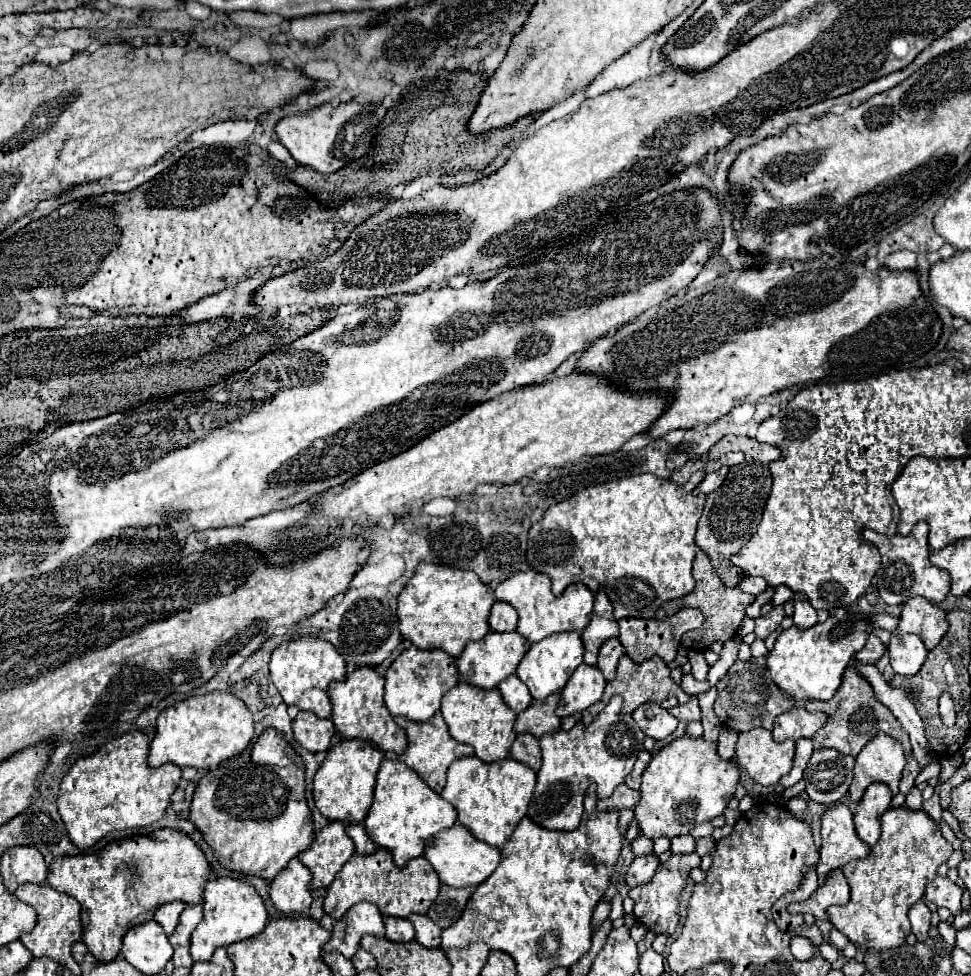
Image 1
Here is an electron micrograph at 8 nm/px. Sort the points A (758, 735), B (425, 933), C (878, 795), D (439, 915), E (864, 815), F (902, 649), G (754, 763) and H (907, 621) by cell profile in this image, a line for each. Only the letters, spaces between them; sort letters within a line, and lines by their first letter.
A G
B
C E
D
F
H

